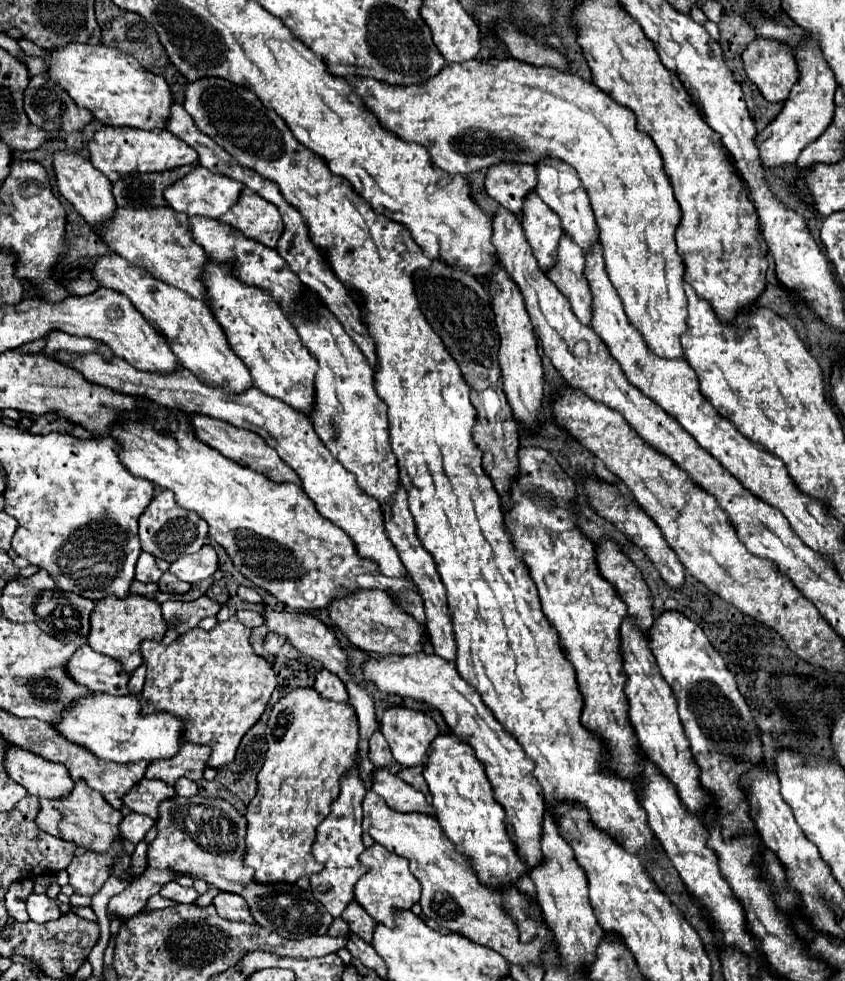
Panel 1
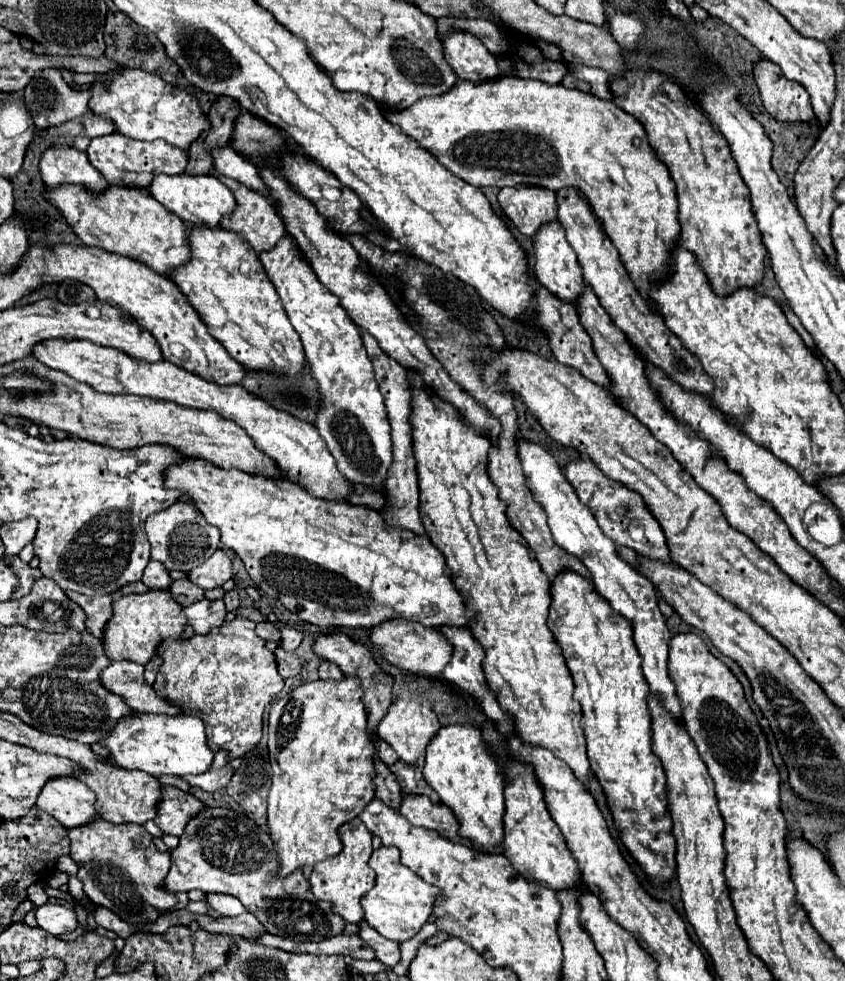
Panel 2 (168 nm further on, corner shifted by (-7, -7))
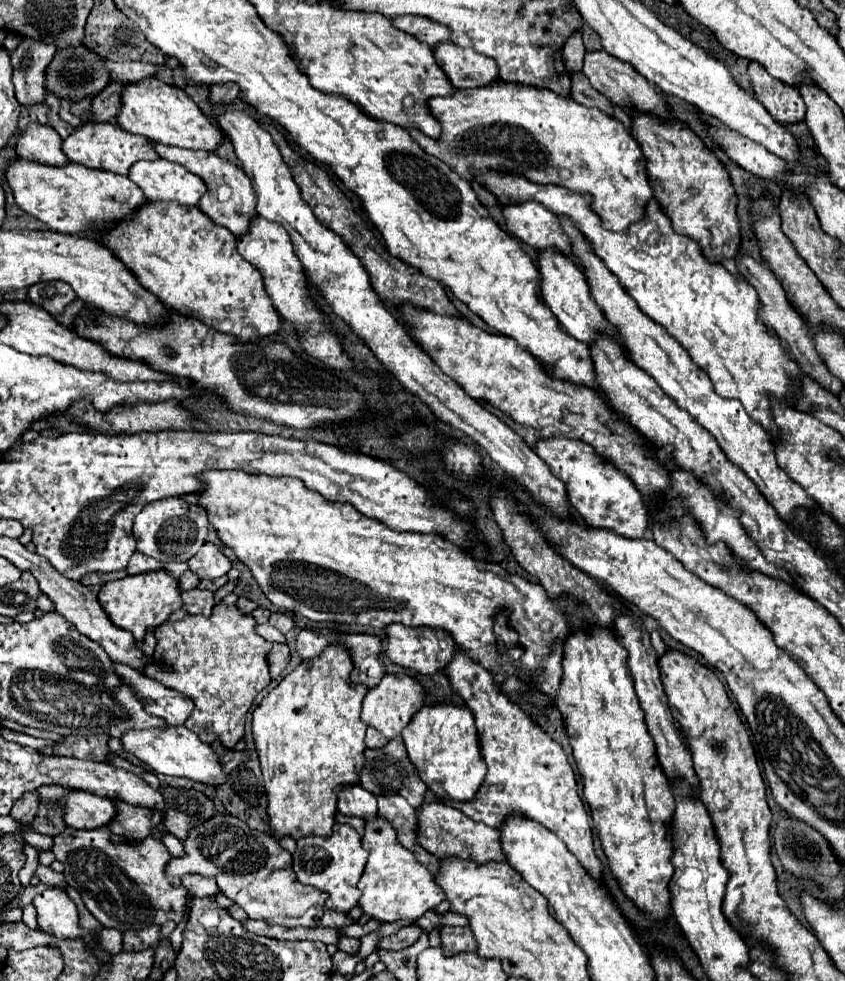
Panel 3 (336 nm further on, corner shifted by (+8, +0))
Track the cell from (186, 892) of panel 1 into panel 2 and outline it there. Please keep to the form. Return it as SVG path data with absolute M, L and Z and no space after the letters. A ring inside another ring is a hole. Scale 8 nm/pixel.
M95 819L89 825L83 827L75 827L69 831L69 839L71 839L71 859L79 865L77 877L83 883L83 891L85 895L101 907L111 909L115 915L119 915L123 921L127 921L133 927L145 925L145 923L155 923L157 917L175 911L175 905L179 909L185 909L189 903L187 893L179 893L177 899L175 895L167 893L163 889L163 881L169 873L171 867L171 857L169 853L161 853L157 851L157 847L153 845L153 837L145 831L143 825L135 825L135 823L127 823L127 825L111 825L105 819Z

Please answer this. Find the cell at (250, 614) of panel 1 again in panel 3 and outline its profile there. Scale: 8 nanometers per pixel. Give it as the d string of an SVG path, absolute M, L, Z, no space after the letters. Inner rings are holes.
M258 624L256 626L256 634L260 634L262 638L266 638L268 642L286 642L284 636L270 624Z

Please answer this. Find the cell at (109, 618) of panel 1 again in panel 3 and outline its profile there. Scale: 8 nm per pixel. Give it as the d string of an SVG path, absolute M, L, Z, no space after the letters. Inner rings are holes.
M164 570L148 572L140 576L126 576L122 580L106 582L98 592L98 602L108 614L110 622L122 630L132 632L136 642L140 642L150 628L164 624L174 610L182 608L180 590L176 588L176 578Z

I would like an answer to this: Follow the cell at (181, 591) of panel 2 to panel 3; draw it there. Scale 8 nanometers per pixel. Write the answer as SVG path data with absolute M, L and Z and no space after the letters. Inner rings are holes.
M188 570L188 572L184 572L180 578L178 578L178 588L184 592L184 590L192 590L192 588L196 588L198 586L198 578Z

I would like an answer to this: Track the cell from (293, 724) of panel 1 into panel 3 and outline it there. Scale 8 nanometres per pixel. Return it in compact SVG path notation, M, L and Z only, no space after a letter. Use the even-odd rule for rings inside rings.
M330 644L328 650L320 654L320 658L302 662L294 672L290 672L252 712L252 734L260 756L260 768L268 798L270 834L278 840L286 836L292 836L294 840L300 840L304 836L328 838L332 832L332 824L336 822L336 802L340 790L358 784L366 748L366 726L360 720L360 710L368 688L362 684L352 684L350 672L352 660L348 656L348 650L338 644Z

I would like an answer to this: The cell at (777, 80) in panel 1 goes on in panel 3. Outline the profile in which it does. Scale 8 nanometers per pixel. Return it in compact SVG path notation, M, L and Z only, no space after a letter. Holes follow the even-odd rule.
M750 62L748 76L754 90L754 98L766 106L770 116L780 124L790 124L804 120L806 106L800 98L800 92L794 86L786 86L778 78L772 78L764 66Z

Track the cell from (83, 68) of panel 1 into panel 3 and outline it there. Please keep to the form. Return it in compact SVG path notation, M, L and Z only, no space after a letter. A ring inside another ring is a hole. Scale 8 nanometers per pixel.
M154 76L140 82L128 82L124 86L116 122L128 134L140 134L154 142L178 148L196 148L210 152L216 150L222 142L222 132L210 122L208 116L202 114L202 110L186 96L184 90L168 86Z

